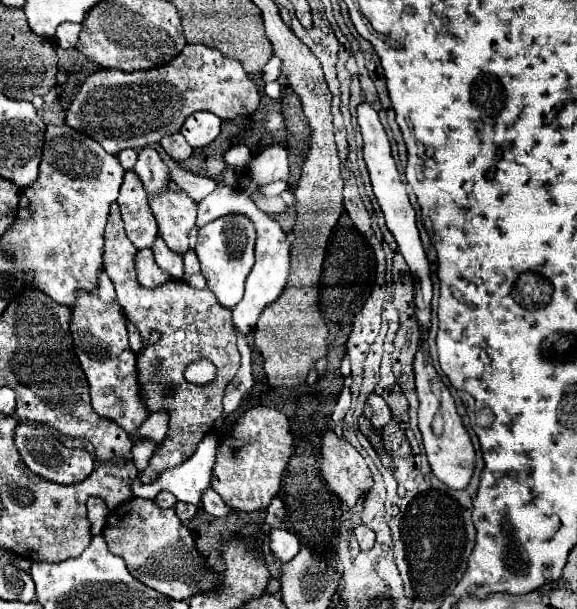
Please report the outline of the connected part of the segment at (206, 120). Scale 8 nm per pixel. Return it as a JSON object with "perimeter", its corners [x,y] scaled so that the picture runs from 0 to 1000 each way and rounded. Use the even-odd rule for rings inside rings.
{"perimeter":[[[347,182],[326,192],[315,205],[315,222],[333,243],[350,243],[362,238],[381,218],[381,195],[371,186]]]}

